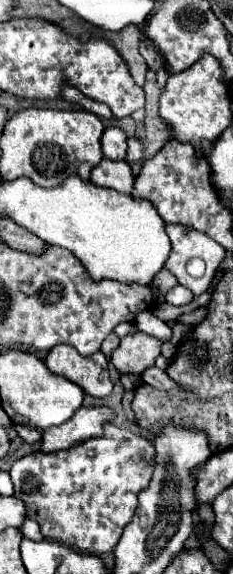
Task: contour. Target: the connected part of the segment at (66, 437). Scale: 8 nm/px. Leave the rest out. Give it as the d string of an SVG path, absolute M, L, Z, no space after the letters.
M81 407L69 423L43 431L37 451L51 453L51 451L59 451L59 449L69 449L71 445L79 445L89 437L101 435L103 423L107 423L111 419L113 419L113 411L107 407L97 407L97 409Z

